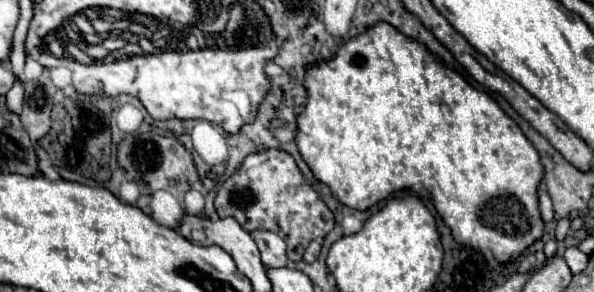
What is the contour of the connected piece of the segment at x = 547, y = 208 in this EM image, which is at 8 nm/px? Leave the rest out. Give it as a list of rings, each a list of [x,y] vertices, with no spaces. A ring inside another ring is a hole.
[[[539,190],[539,202],[541,202],[541,214],[543,214],[543,220],[545,220],[545,222],[551,222],[555,212],[553,212],[553,204],[551,204],[551,200],[549,200],[549,196],[547,196],[545,190]]]

